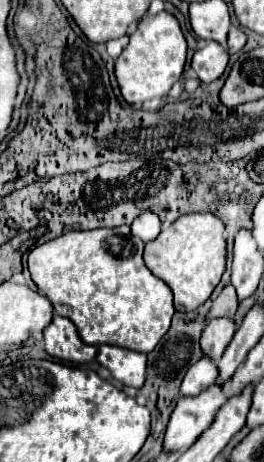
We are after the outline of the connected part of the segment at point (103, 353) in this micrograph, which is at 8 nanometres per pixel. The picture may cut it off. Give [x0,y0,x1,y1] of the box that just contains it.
[97,344,147,388]

